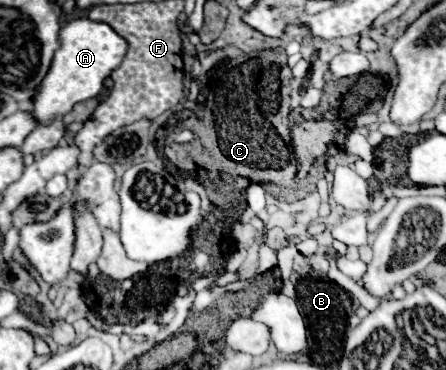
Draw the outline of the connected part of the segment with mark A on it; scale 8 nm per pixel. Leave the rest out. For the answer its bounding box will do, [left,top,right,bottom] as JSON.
[30,18,128,126]

